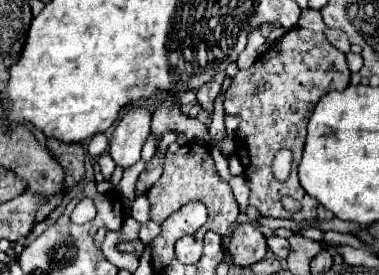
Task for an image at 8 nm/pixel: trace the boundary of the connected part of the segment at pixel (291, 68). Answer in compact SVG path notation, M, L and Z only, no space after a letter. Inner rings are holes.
M298 27L298 29L290 29L282 39L274 41L274 43L266 49L266 53L262 53L248 69L242 69L242 71L232 79L232 85L230 85L230 89L226 91L226 103L224 103L224 107L226 107L226 113L228 113L228 115L240 115L240 117L242 117L240 127L238 127L238 133L236 133L236 139L234 139L234 143L236 143L236 155L240 157L240 163L244 165L244 175L246 175L246 179L248 179L248 183L250 183L250 205L254 205L264 217L282 217L282 219L294 219L294 221L316 219L316 207L318 207L318 205L316 205L316 201L302 189L302 185L300 185L300 181L298 181L298 171L296 171L296 169L298 169L298 163L300 163L300 159L302 159L302 147L304 147L304 139L306 139L306 125L308 125L310 113L312 113L312 109L316 107L316 103L318 103L326 93L330 93L330 91L342 91L342 89L346 89L346 87L348 87L348 81L350 81L350 71L348 71L344 53L340 53L336 47L332 47L332 45L328 43L328 39L324 37L324 33L314 33L314 31L300 29L300 27ZM280 149L290 149L292 155L294 155L290 177L288 177L284 183L278 181L278 179L274 177L274 173L272 173L272 161L274 161L274 157L276 157L276 153L278 153ZM282 197L294 197L302 207L300 207L298 211L288 211L288 209L282 207Z

